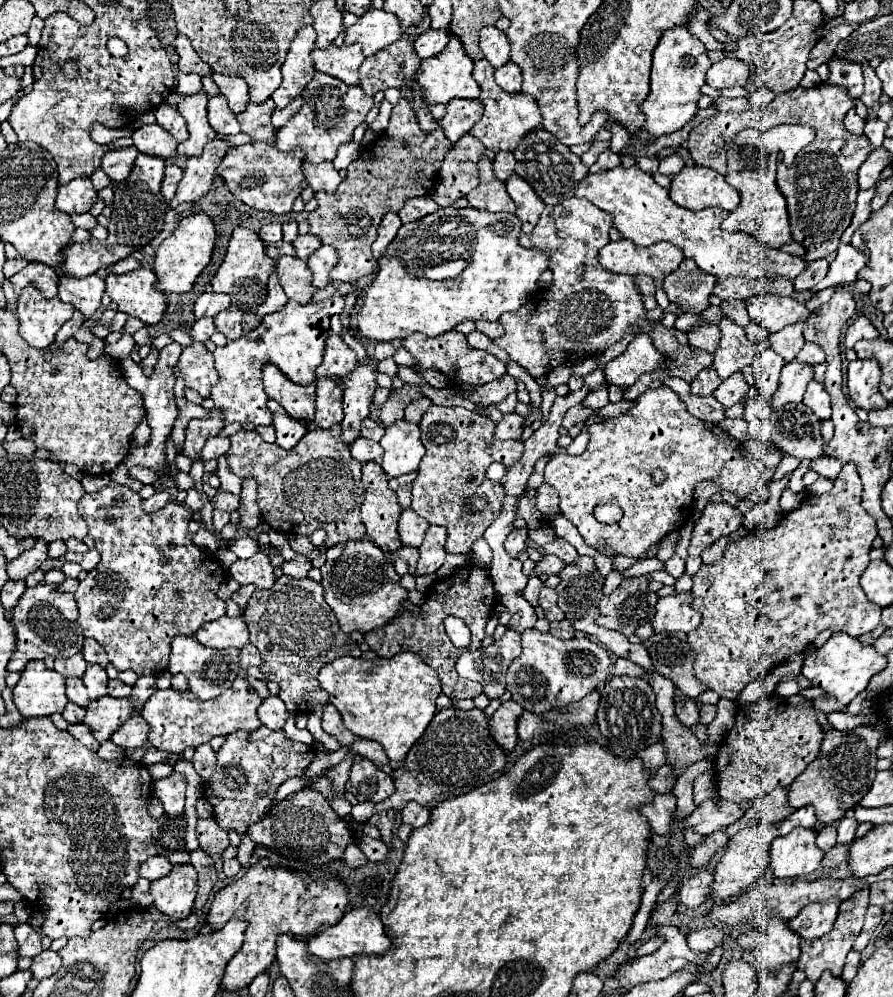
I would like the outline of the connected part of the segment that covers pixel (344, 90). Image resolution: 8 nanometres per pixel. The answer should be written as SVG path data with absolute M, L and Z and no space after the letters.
M315 72L313 80L305 86L301 94L303 106L299 112L295 112L289 122L277 130L277 150L291 152L295 148L301 148L305 158L303 162L309 164L321 164L321 162L333 162L337 148L341 144L347 144L353 140L353 130L363 124L367 112L373 106L373 96L367 96L363 88L349 86L341 82L339 78L333 78L323 72Z

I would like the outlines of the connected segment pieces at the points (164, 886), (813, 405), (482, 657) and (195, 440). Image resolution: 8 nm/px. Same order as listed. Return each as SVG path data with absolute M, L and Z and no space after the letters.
M175 864L161 880L151 882L153 904L169 918L187 918L197 894L197 874L191 864Z
M809 382L805 396L803 396L803 404L807 408L811 408L819 420L825 420L831 416L831 406L829 406L829 394L825 390L825 386L821 382Z
M507 628L503 638L475 652L465 652L455 670L459 676L473 678L483 686L489 698L499 698L505 692L505 674L511 658L517 658L521 650L521 632Z
M211 410L207 418L201 418L201 420L191 420L187 424L187 436L185 436L185 454L189 458L199 458L199 450L203 448L203 442L211 436L217 436L219 430L223 428L223 418L217 410Z

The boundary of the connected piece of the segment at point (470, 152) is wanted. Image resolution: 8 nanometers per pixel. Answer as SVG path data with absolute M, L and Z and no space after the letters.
M463 134L459 142L447 152L443 166L439 170L437 184L431 192L431 198L441 206L451 206L457 198L463 198L471 192L477 182L477 162L479 156L485 152L485 146L475 140L471 134Z

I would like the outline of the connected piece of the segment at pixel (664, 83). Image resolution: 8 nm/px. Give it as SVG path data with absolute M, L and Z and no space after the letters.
M685 26L667 30L655 48L651 90L643 104L639 104L639 110L645 114L645 124L641 130L647 132L651 138L659 138L677 132L687 122L691 122L699 112L697 102L701 98L701 86L705 84L705 72L709 66L711 62L707 58L707 50L699 38L695 38Z

